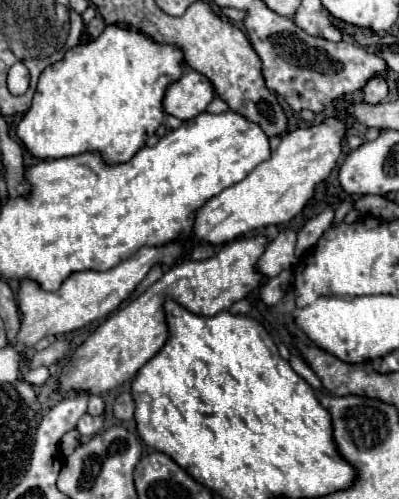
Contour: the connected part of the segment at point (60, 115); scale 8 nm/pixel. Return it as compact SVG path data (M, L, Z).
M107 25L95 41L73 47L59 63L41 73L33 105L17 125L17 137L39 159L59 159L99 151L105 163L125 163L165 121L163 97L169 85L183 77L183 71L185 55L177 45L157 43L151 35L123 29L121 25Z

